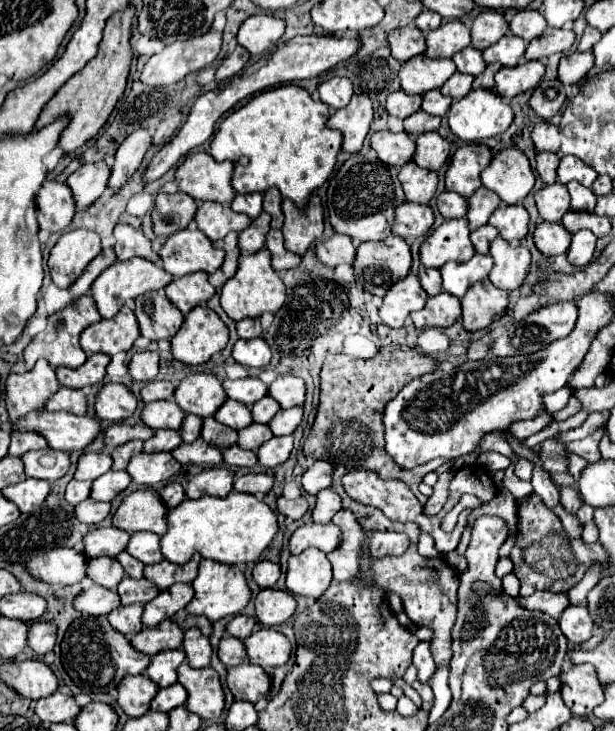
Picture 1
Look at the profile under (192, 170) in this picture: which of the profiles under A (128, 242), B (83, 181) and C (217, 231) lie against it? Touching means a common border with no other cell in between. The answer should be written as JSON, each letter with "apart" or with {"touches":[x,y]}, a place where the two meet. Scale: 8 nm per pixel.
{"A":"apart","B":"apart","C":{"touches":[214,201]}}

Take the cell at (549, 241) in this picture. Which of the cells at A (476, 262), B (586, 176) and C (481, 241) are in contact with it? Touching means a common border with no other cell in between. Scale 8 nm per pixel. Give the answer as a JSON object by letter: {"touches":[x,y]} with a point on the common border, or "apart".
{"A":"apart","B":"apart","C":"apart"}

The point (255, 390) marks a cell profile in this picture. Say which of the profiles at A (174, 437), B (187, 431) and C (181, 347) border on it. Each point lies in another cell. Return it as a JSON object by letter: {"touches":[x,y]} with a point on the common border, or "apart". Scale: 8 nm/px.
{"A":"apart","B":"apart","C":"apart"}

